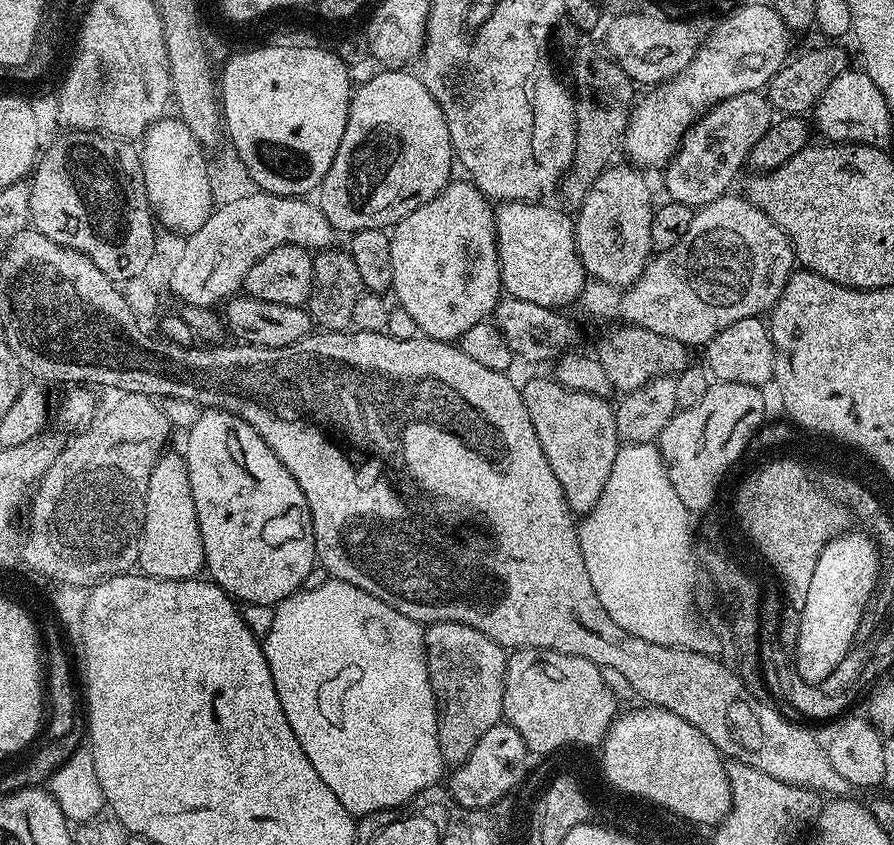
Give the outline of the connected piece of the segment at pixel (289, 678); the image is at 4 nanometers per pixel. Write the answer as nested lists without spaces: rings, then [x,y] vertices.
[[[328,579],[326,586],[318,586],[318,590],[299,591],[292,596],[287,596],[284,601],[275,605],[276,613],[274,614],[274,626],[270,626],[270,634],[266,634],[262,638],[262,647],[264,649],[264,657],[270,666],[270,678],[274,678],[274,690],[278,694],[278,702],[282,702],[282,710],[286,714],[286,722],[290,722],[290,730],[294,730],[294,738],[298,738],[298,746],[302,746],[302,754],[306,754],[306,758],[310,758],[310,766],[314,766],[314,770],[318,770],[318,778],[322,778],[322,782],[326,782],[326,786],[330,786],[330,790],[334,790],[334,798],[338,798],[338,802],[342,802],[342,806],[346,806],[346,810],[352,813],[353,817],[359,818],[377,812],[378,810],[400,810],[403,804],[408,804],[413,799],[419,797],[422,790],[433,787],[437,783],[436,780],[443,772],[446,772],[446,765],[442,758],[442,750],[438,746],[438,718],[436,717],[436,699],[432,693],[430,686],[430,678],[428,677],[428,663],[426,662],[426,650],[424,649],[424,628],[417,624],[415,620],[406,618],[406,614],[398,614],[398,610],[394,610],[394,606],[386,606],[386,602],[382,602],[378,598],[374,598],[374,594],[366,594],[366,590],[362,590],[358,586],[350,586],[341,580]]]

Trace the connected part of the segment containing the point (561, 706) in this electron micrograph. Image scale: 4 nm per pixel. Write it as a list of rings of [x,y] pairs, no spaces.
[[[517,648],[508,656],[508,669],[504,675],[504,714],[503,719],[510,726],[514,726],[514,730],[518,730],[518,734],[522,734],[522,742],[526,742],[529,753],[536,752],[556,752],[559,748],[564,748],[567,744],[571,746],[585,746],[588,743],[599,745],[604,739],[604,735],[608,733],[608,728],[612,725],[613,720],[617,719],[618,707],[616,708],[616,696],[608,689],[608,684],[604,681],[605,673],[594,662],[590,662],[586,658],[578,658],[570,654],[558,654],[550,650],[542,650],[541,648]]]

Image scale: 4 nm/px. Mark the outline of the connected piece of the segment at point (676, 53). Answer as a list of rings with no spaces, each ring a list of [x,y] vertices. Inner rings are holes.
[[[637,10],[625,16],[616,16],[609,26],[606,51],[637,85],[664,84],[686,70],[686,66],[690,66],[695,58],[698,47],[695,30],[690,25],[683,24],[683,19],[673,19],[668,16],[651,16],[648,12]]]

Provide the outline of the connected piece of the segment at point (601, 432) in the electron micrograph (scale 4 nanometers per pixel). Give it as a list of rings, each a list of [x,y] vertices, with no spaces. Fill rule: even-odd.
[[[536,376],[522,384],[524,405],[530,414],[530,422],[534,422],[534,434],[538,434],[538,442],[542,442],[542,454],[546,454],[546,462],[550,462],[550,470],[554,470],[554,478],[558,478],[558,486],[562,486],[568,509],[573,514],[587,514],[598,502],[602,490],[606,486],[606,478],[610,478],[610,466],[614,466],[616,449],[622,441],[616,435],[616,409],[605,397],[595,396],[589,392],[579,392],[573,388],[563,388],[555,379]]]

